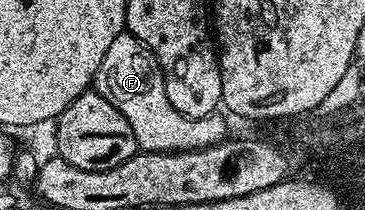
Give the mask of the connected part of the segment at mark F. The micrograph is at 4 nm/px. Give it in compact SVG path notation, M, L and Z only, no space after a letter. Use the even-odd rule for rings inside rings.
M119 33L98 68L94 90L113 103L133 129L136 146L142 152L190 151L209 147L224 140L227 129L220 112L201 119L181 115L165 93L164 75L152 52L131 33Z

